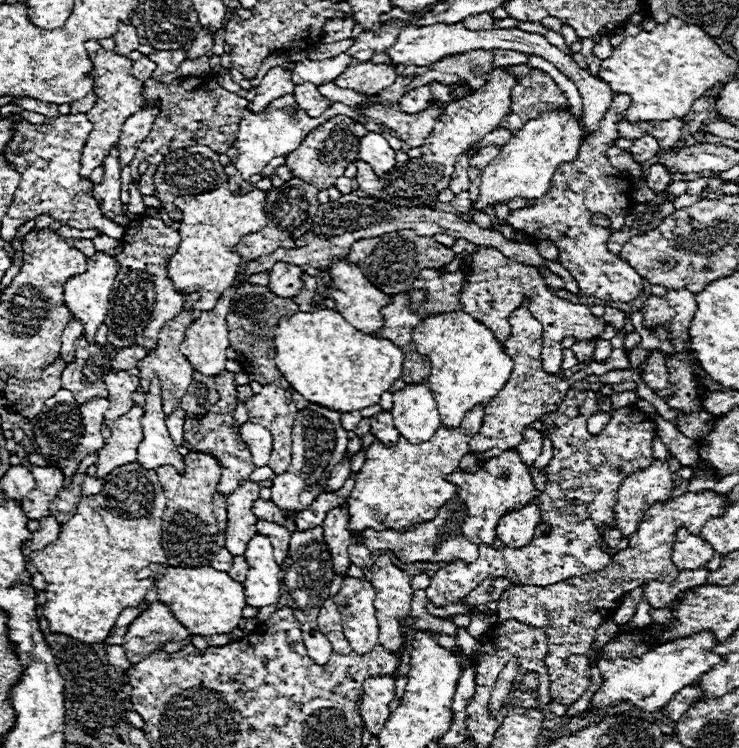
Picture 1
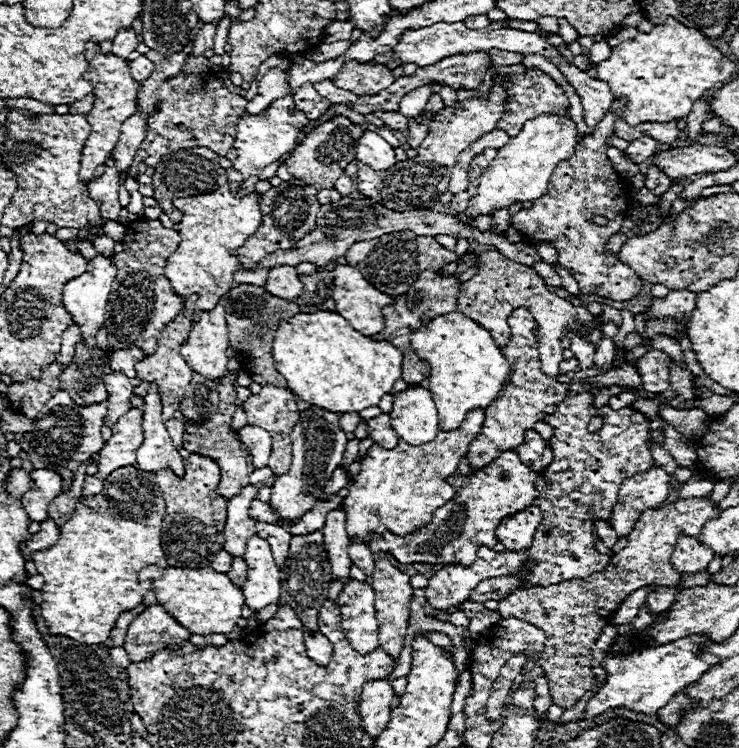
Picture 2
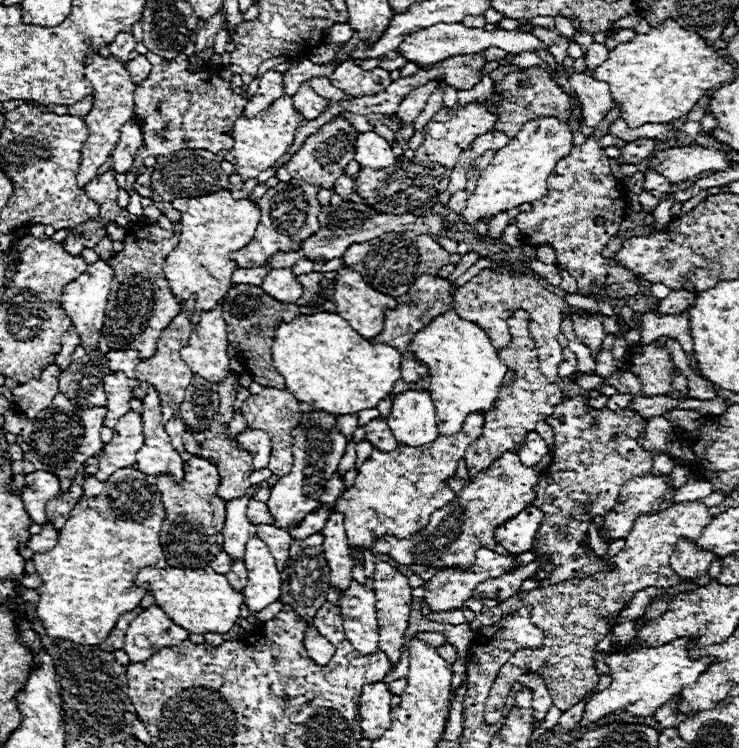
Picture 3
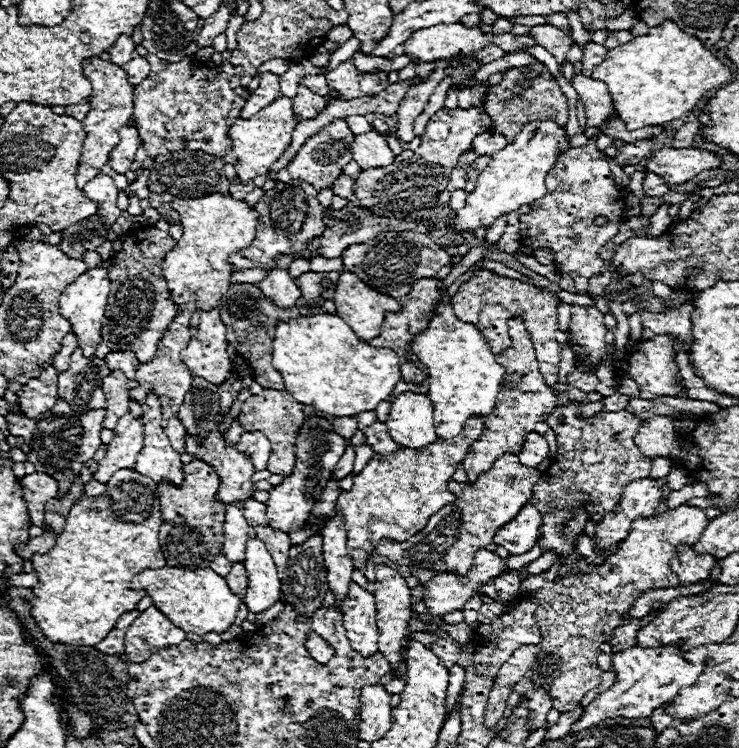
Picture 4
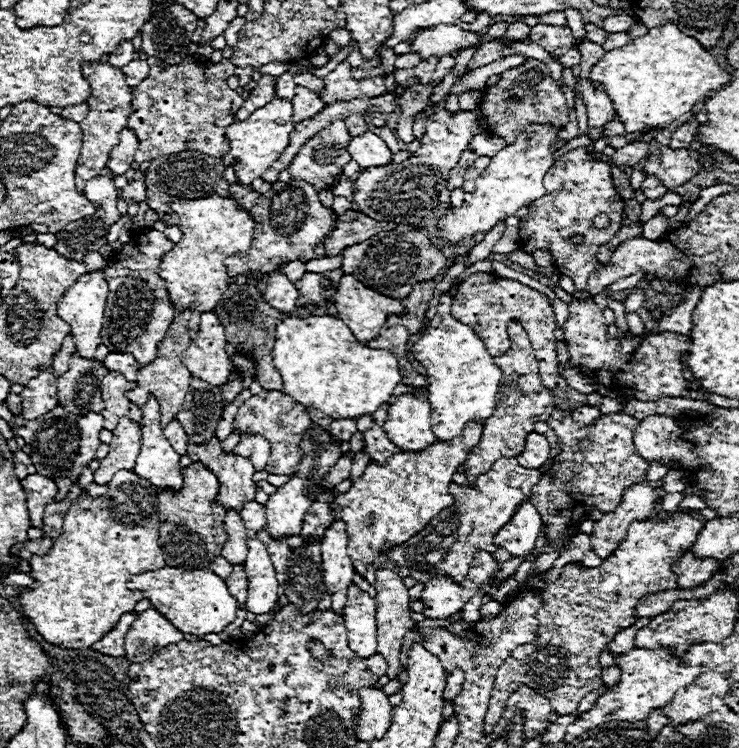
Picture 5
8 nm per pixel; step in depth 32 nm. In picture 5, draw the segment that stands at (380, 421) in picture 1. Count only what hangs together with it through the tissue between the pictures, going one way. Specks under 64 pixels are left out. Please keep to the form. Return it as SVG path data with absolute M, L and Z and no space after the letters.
M372 426L364 432L364 450L370 456L370 462L384 464L386 458L398 452L398 448L388 440L386 432L380 426Z

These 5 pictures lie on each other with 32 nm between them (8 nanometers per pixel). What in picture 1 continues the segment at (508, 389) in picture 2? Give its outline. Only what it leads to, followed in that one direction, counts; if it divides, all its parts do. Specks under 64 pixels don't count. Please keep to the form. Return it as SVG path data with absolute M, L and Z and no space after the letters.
M522 304L522 308L514 310L508 318L508 324L512 326L512 336L504 344L504 350L514 360L514 370L506 382L506 388L502 388L502 392L498 392L498 396L494 396L494 400L490 400L490 404L484 408L482 428L470 440L470 450L480 454L480 460L490 460L510 448L516 448L524 440L522 432L536 420L540 420L544 414L554 412L554 408L558 408L570 388L568 380L544 372L540 360L542 326L528 310L528 304Z

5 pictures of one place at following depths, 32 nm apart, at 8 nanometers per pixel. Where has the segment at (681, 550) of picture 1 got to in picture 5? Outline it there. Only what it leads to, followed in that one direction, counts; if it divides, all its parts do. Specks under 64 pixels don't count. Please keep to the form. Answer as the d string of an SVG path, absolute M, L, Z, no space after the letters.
M688 550L688 552L682 554L682 560L678 560L678 564L674 564L674 574L676 574L676 580L678 580L678 588L680 590L698 588L704 582L708 582L718 568L720 568L718 560L710 560L710 558L696 560L692 556L692 552Z

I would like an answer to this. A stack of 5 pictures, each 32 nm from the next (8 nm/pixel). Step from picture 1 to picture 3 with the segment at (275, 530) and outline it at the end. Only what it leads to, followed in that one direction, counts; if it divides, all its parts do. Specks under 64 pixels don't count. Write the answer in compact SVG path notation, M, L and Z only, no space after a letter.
M258 524L256 526L256 536L260 540L264 540L276 560L278 572L282 572L286 568L286 560L288 560L288 550L290 550L290 534L282 528L274 528L272 524Z

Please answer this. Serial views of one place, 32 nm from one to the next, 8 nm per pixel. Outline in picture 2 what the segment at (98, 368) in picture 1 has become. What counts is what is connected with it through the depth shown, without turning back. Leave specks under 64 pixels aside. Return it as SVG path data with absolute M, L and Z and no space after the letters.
M78 342L72 362L60 374L60 390L66 390L74 404L90 406L108 398L102 382L102 376L112 372L108 354L110 350L88 350L82 342Z

